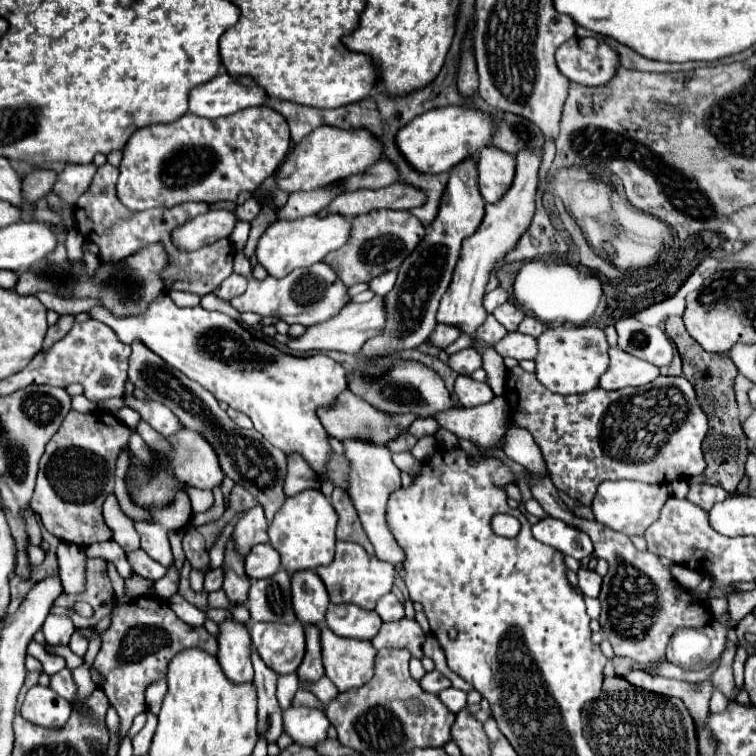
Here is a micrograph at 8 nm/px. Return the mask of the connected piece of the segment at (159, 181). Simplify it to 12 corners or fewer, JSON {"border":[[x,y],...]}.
{"border":[[272,107],[138,129],[118,199],[132,211],[236,201],[278,171]]}

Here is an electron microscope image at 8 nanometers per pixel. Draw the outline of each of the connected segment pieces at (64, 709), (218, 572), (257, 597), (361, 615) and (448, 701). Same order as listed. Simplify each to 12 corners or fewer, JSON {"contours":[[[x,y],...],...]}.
{"contours":[[[34,685],[20,715],[36,725],[62,727],[72,705],[50,687]],[[222,569],[206,573],[204,591],[222,587]],[[284,569],[252,581],[252,621],[294,623]],[[330,605],[326,625],[340,637],[370,641],[382,619],[356,605]],[[444,689],[440,699],[452,713],[466,707],[466,693]]]}

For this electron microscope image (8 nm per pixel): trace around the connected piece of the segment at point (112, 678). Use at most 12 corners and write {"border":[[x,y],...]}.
{"border":[[164,599],[114,607],[92,669],[120,715],[146,711],[144,689],[182,649],[216,637]]}

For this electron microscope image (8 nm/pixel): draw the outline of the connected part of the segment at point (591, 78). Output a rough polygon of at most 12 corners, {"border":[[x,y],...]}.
{"border":[[604,39],[560,45],[562,75],[586,87],[616,77],[620,55]]}

